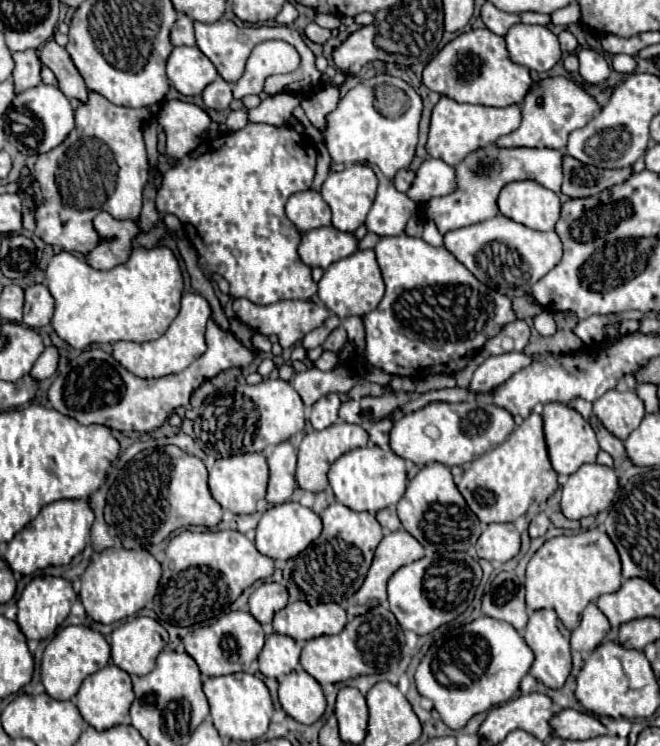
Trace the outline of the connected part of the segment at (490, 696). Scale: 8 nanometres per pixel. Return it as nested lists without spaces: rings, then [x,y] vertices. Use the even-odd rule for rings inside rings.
[[[480,617],[460,627],[438,629],[434,643],[414,673],[414,681],[420,695],[432,699],[440,719],[450,729],[462,729],[472,715],[510,701],[518,693],[520,679],[528,673],[532,663],[532,649],[510,623]]]

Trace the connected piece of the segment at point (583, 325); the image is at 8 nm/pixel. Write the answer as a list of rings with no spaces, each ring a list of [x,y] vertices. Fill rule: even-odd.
[[[592,315],[588,319],[582,319],[578,321],[578,325],[572,329],[584,345],[590,345],[590,343],[600,343],[604,339],[604,325],[606,323],[614,323],[618,321],[616,315]]]

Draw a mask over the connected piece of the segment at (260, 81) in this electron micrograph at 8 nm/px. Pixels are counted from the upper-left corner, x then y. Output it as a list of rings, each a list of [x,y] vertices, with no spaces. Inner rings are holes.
[[[262,41],[254,47],[248,57],[244,75],[234,83],[232,91],[236,99],[244,95],[258,95],[264,87],[264,81],[272,73],[290,73],[298,67],[300,55],[286,41]]]

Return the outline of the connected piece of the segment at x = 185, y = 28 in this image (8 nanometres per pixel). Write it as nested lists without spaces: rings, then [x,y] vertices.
[[[178,13],[178,19],[170,33],[172,45],[194,45],[194,25],[192,19],[184,13]]]

